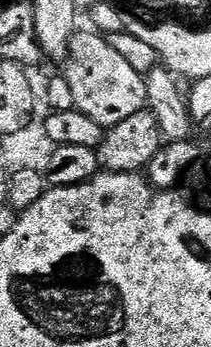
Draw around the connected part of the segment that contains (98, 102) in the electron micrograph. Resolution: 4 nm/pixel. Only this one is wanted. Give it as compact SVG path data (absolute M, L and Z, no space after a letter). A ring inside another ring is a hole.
M89 29L78 30L70 41L63 66L67 85L71 85L71 97L75 97L75 108L97 122L102 129L119 125L119 121L127 121L127 117L146 110L146 76L131 69L130 63L117 50L111 49L104 34Z

